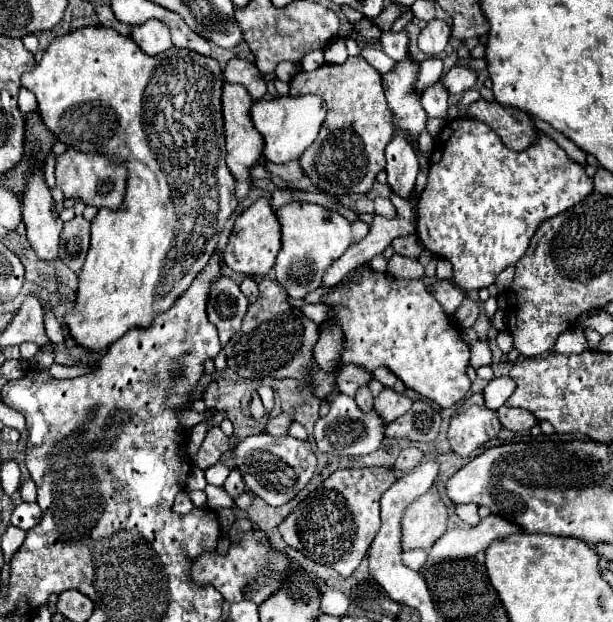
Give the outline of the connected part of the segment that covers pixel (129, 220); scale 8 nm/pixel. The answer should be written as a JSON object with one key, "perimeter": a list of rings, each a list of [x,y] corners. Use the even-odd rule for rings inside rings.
{"perimeter":[[[82,27],[82,29],[76,29],[72,33],[66,33],[62,37],[52,39],[44,51],[40,63],[32,71],[22,75],[22,87],[32,91],[38,99],[38,113],[40,113],[44,125],[62,143],[66,143],[78,151],[104,153],[108,157],[120,159],[128,167],[128,187],[126,187],[126,197],[124,197],[122,207],[118,211],[100,209],[96,219],[92,221],[92,241],[90,241],[90,251],[86,255],[86,263],[82,265],[82,271],[78,275],[76,301],[74,301],[74,307],[64,315],[64,323],[68,325],[72,339],[80,347],[98,353],[102,349],[108,349],[114,341],[118,341],[132,327],[142,327],[142,329],[152,327],[152,321],[156,319],[156,315],[168,311],[174,305],[174,301],[190,287],[190,283],[196,279],[196,275],[208,265],[208,261],[216,249],[218,237],[224,229],[224,223],[238,207],[236,179],[226,165],[224,119],[222,119],[222,101],[220,101],[222,83],[224,83],[222,69],[218,67],[218,63],[212,57],[204,57],[196,51],[178,49],[178,47],[172,47],[156,57],[148,57],[140,51],[140,47],[132,41],[132,37],[124,37],[124,35],[116,33],[114,29],[106,29],[106,27]]]}

